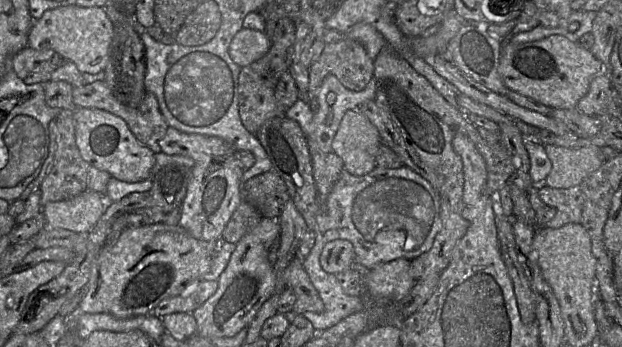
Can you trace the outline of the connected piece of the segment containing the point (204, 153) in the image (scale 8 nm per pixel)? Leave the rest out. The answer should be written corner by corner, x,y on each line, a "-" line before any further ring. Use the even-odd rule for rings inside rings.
168,127
159,142
161,152
184,155
194,161
191,179
181,204
179,225
191,236
204,241
221,241
222,232
242,200
244,169
236,159
236,150
219,137
184,133

